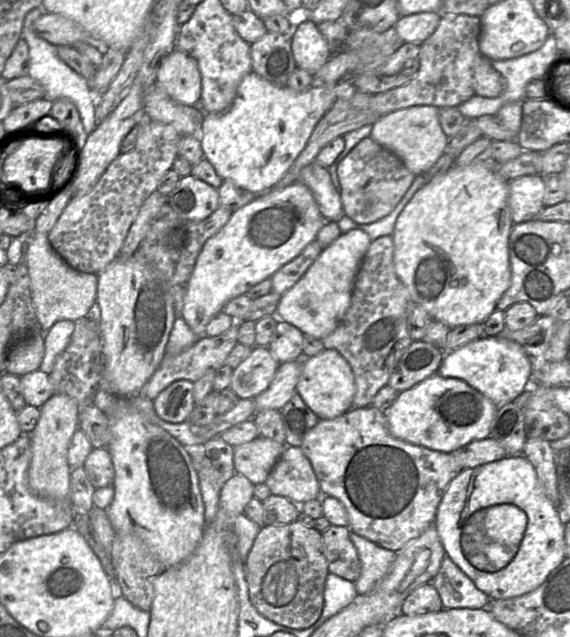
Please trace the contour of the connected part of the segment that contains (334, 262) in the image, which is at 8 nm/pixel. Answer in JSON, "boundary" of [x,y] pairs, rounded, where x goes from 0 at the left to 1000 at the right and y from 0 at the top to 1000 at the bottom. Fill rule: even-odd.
{"boundary":[[[621,359],[568,389],[526,440],[493,465],[482,491],[489,502],[561,534],[582,523],[614,480],[625,432],[651,378],[642,364]]]}

